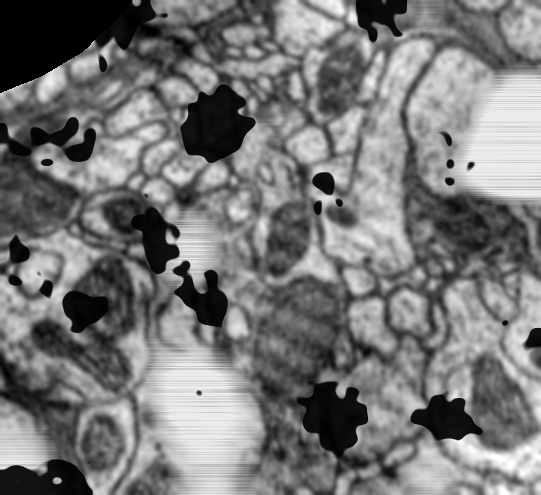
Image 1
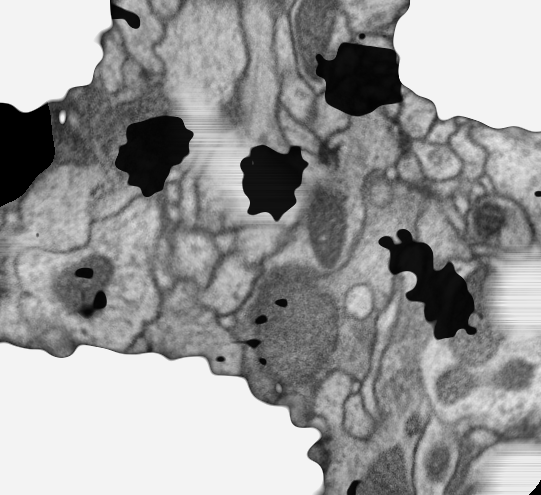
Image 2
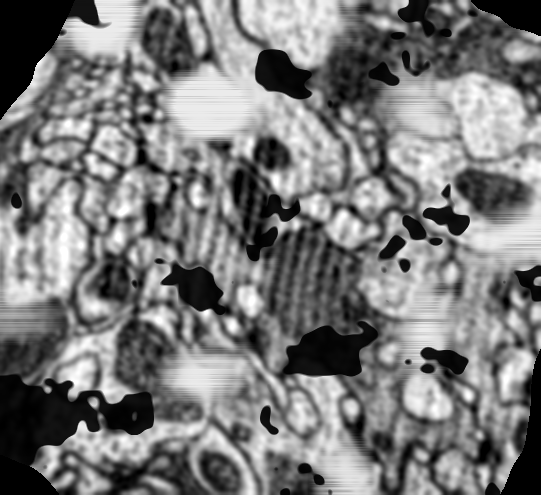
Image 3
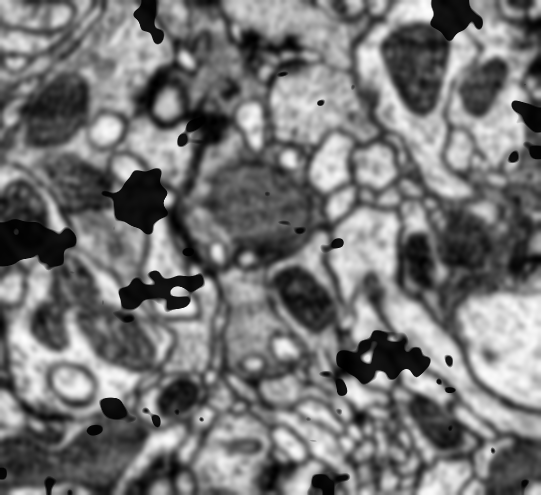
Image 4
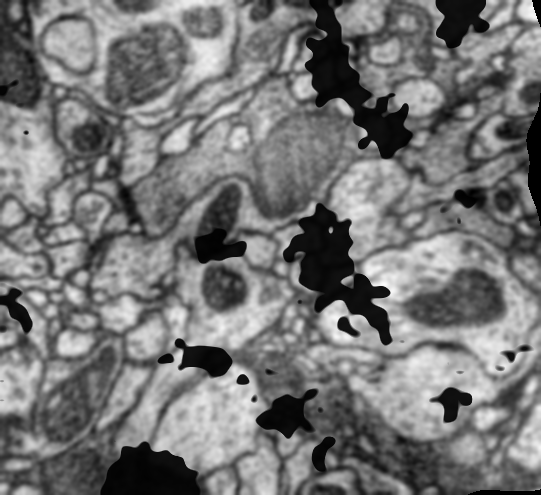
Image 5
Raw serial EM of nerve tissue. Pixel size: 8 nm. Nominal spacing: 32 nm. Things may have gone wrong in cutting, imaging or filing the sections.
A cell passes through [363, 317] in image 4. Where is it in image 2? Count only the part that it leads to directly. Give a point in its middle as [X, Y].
[297, 135]

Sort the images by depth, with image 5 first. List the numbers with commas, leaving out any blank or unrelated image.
5, 2, 3, 1, 4

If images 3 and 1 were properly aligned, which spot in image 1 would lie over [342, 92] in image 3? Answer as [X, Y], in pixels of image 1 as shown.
[443, 230]

